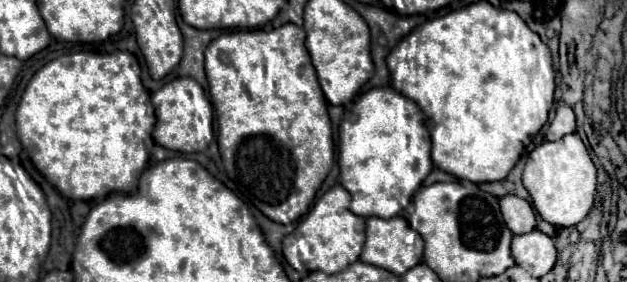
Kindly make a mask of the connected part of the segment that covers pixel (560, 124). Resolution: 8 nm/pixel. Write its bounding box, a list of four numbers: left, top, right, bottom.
[546,103,576,141]

